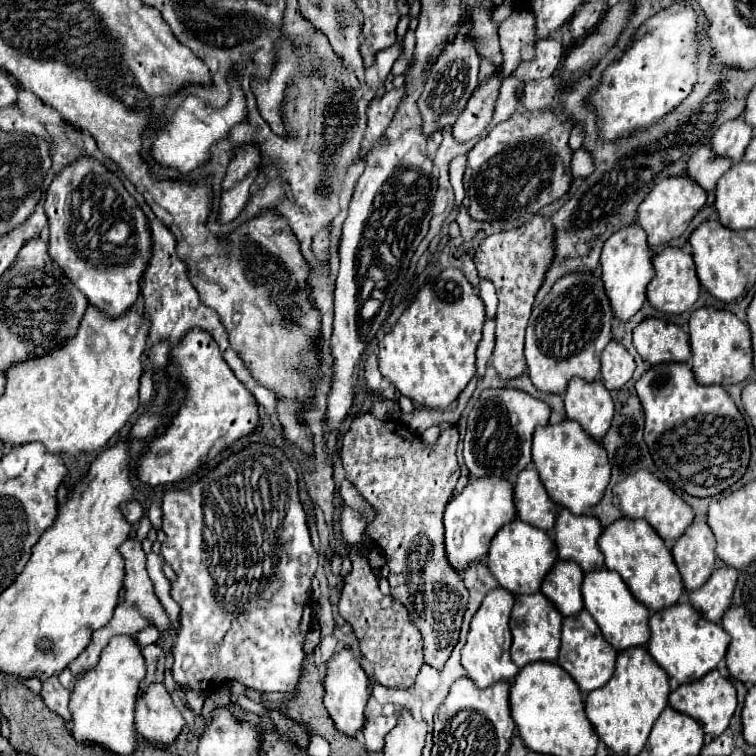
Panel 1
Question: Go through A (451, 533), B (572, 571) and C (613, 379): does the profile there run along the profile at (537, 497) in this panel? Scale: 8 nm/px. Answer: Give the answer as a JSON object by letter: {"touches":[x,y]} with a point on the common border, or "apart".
{"A":{"touches":[513,501]},"B":"apart","C":"apart"}

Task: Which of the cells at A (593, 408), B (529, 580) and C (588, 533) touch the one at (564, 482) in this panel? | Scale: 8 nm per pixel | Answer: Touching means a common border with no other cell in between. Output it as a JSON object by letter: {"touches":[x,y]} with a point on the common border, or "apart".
{"A":{"touches":[583,429]},"B":"apart","C":{"touches":[571,511]}}

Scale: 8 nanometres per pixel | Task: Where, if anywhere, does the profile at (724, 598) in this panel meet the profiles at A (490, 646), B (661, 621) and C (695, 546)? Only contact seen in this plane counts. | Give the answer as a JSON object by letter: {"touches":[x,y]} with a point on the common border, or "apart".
{"A":"apart","B":{"touches":[701,613]},"C":{"touches":[703,583]}}

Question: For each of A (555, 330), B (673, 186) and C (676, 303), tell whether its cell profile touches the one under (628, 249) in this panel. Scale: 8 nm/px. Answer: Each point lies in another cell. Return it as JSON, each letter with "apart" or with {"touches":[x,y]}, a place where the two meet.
{"A":{"touches":[607,298]},"B":{"touches":[645,234]},"C":{"touches":[652,276]}}

